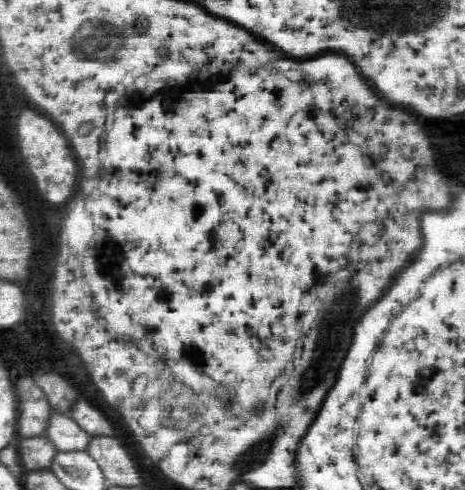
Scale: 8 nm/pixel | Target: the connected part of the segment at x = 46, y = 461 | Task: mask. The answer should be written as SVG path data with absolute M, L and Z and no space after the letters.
M45 435L18 441L17 458L25 471L48 469L55 452L53 442Z

